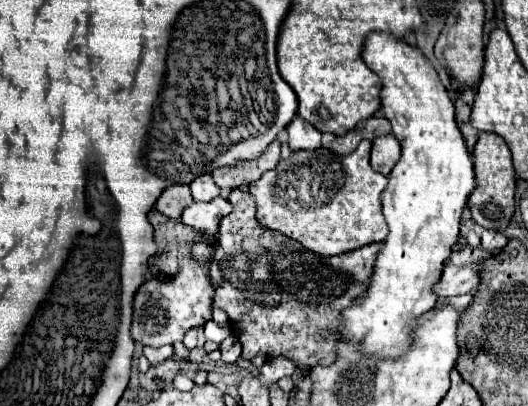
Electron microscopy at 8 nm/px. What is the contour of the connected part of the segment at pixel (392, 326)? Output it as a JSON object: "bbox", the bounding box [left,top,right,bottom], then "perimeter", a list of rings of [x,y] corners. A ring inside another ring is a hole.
{"bbox":[324,33,476,359],"perimeter":[[[372,33],[366,37],[362,59],[382,79],[382,111],[392,123],[392,133],[400,141],[402,157],[388,175],[388,185],[382,191],[382,213],[390,233],[380,243],[368,289],[362,297],[352,299],[352,305],[346,307],[346,311],[340,311],[338,329],[328,329],[324,333],[324,341],[334,345],[354,345],[362,355],[376,359],[396,359],[410,351],[412,335],[418,327],[418,317],[432,311],[438,303],[438,295],[432,291],[432,287],[440,281],[444,261],[450,257],[452,245],[458,241],[462,209],[466,207],[468,197],[476,187],[476,175],[470,153],[454,119],[454,103],[420,49],[388,33]]]}

